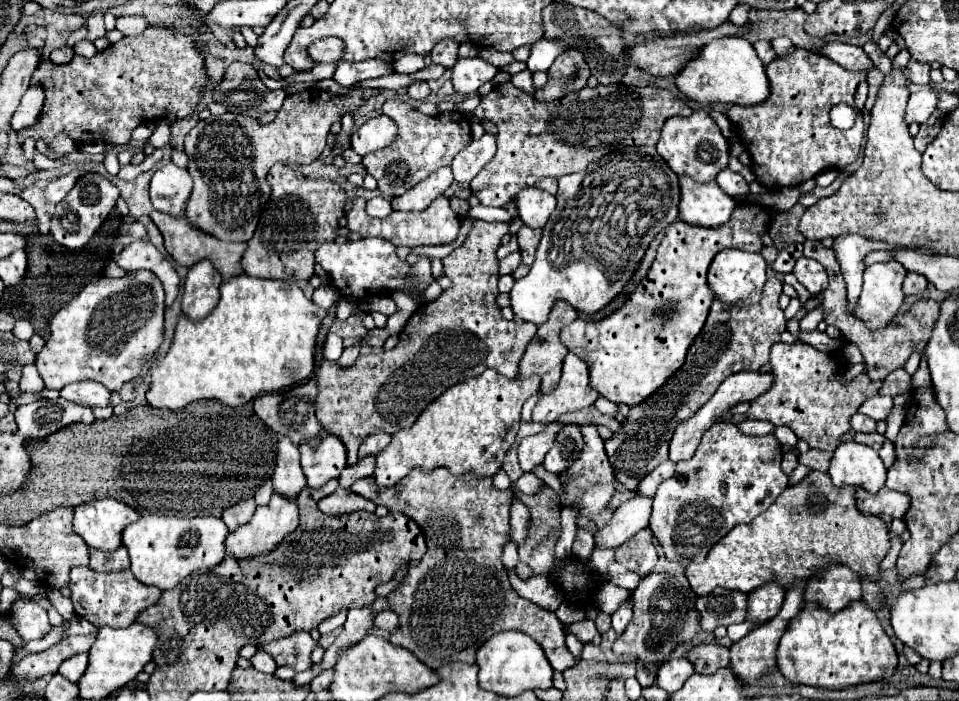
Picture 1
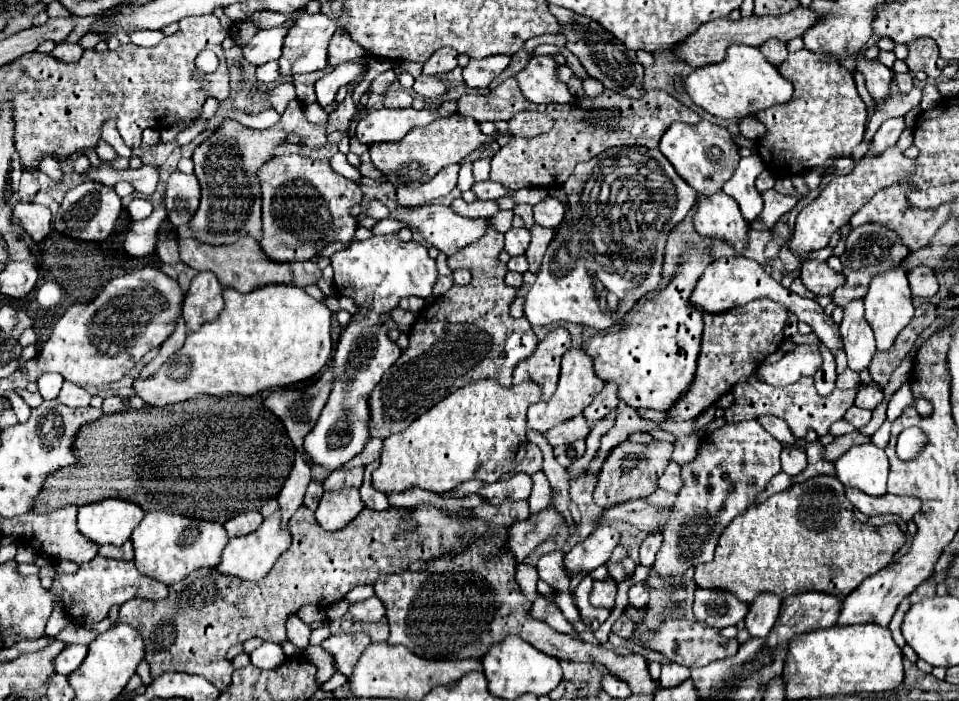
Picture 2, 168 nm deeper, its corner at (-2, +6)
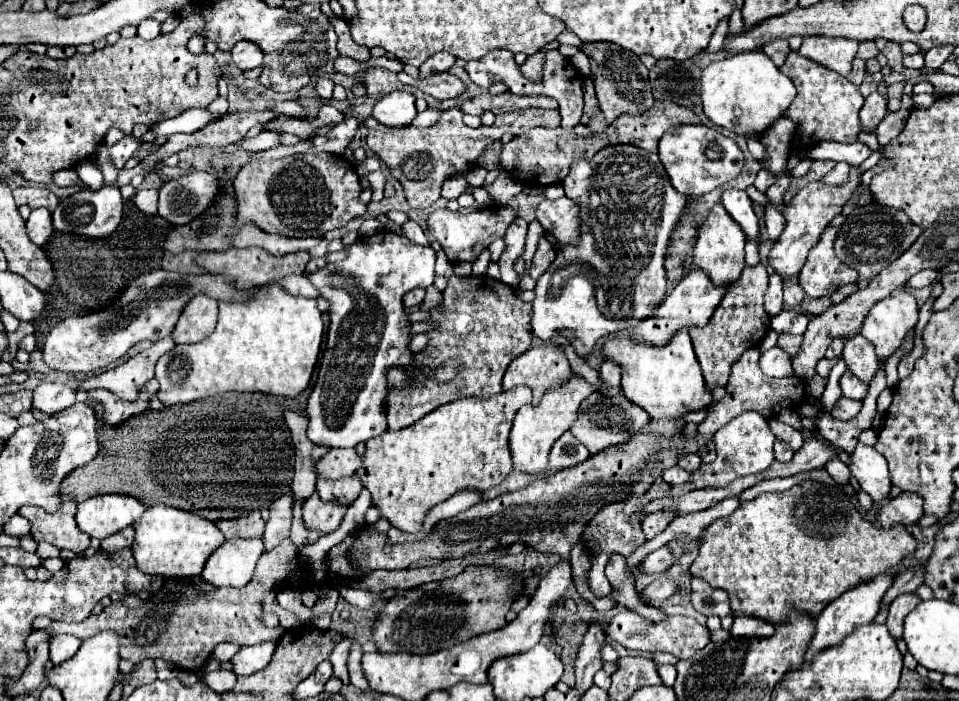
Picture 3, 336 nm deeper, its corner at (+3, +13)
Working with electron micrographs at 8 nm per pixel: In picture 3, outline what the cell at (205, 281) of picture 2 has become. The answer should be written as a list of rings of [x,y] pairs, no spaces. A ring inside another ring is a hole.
[[[197,294],[187,302],[185,310],[179,316],[179,322],[173,330],[173,340],[177,344],[191,344],[203,340],[207,334],[213,332],[217,324],[217,300],[209,298],[207,294]]]

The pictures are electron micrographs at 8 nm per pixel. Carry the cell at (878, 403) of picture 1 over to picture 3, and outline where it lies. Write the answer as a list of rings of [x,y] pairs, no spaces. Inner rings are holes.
[[[845,372],[843,378],[841,378],[841,390],[843,390],[843,396],[845,398],[851,398],[851,400],[863,400],[865,394],[867,394],[867,388],[865,382],[861,382],[857,376],[853,376],[851,372]]]

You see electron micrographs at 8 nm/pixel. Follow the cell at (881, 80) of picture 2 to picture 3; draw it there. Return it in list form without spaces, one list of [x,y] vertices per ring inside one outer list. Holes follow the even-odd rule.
[[[875,90],[871,92],[867,98],[865,98],[865,104],[861,108],[861,128],[867,132],[867,130],[873,130],[877,128],[877,124],[883,120],[883,116],[887,114],[887,98]]]

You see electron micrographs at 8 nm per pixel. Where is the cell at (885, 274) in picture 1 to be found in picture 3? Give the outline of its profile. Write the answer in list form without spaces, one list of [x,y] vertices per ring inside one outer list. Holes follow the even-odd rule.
[[[897,288],[877,302],[861,326],[861,334],[875,346],[879,358],[889,358],[917,324],[919,306],[907,288]]]

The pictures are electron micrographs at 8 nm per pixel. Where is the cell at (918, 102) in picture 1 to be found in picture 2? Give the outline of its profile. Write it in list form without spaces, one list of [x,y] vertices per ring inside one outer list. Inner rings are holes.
[[[896,117],[896,119],[888,119],[882,123],[882,127],[876,131],[874,139],[872,139],[872,147],[870,147],[870,157],[878,157],[880,153],[884,153],[890,145],[894,145],[900,137],[900,133],[904,131],[904,117]]]

